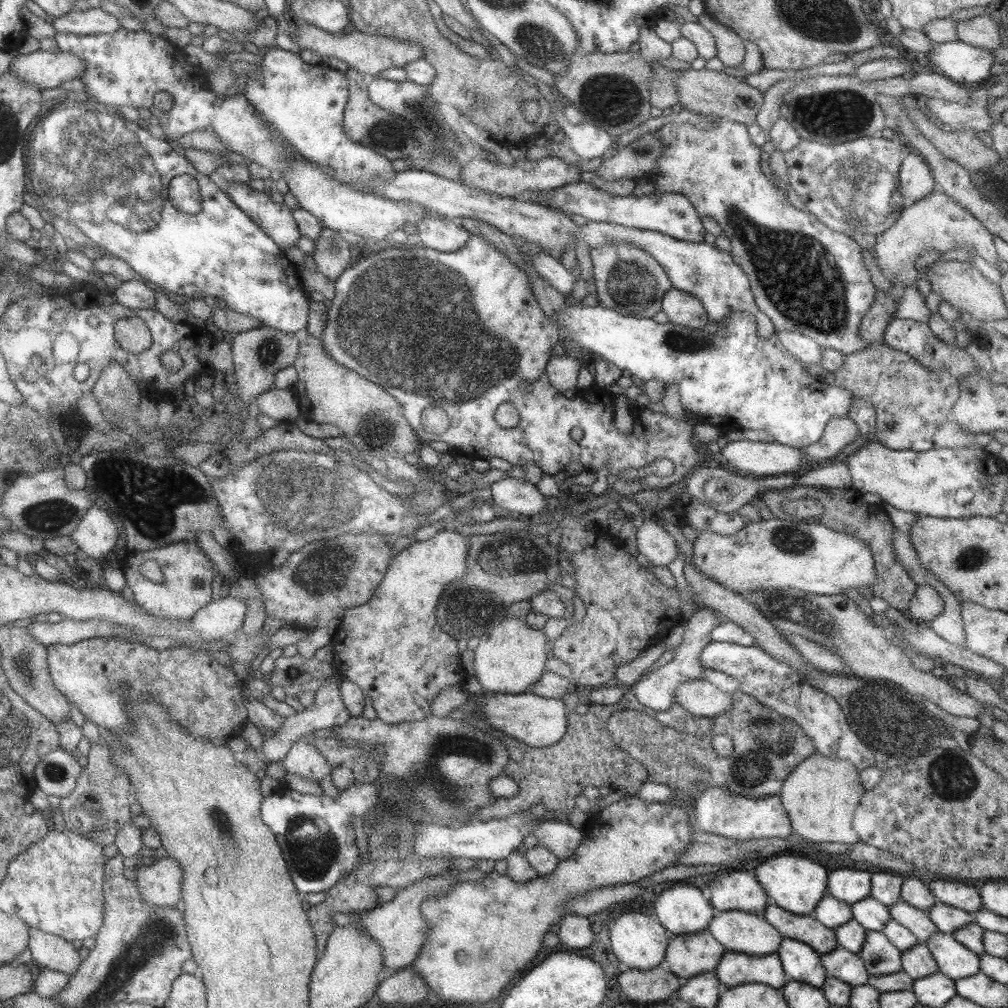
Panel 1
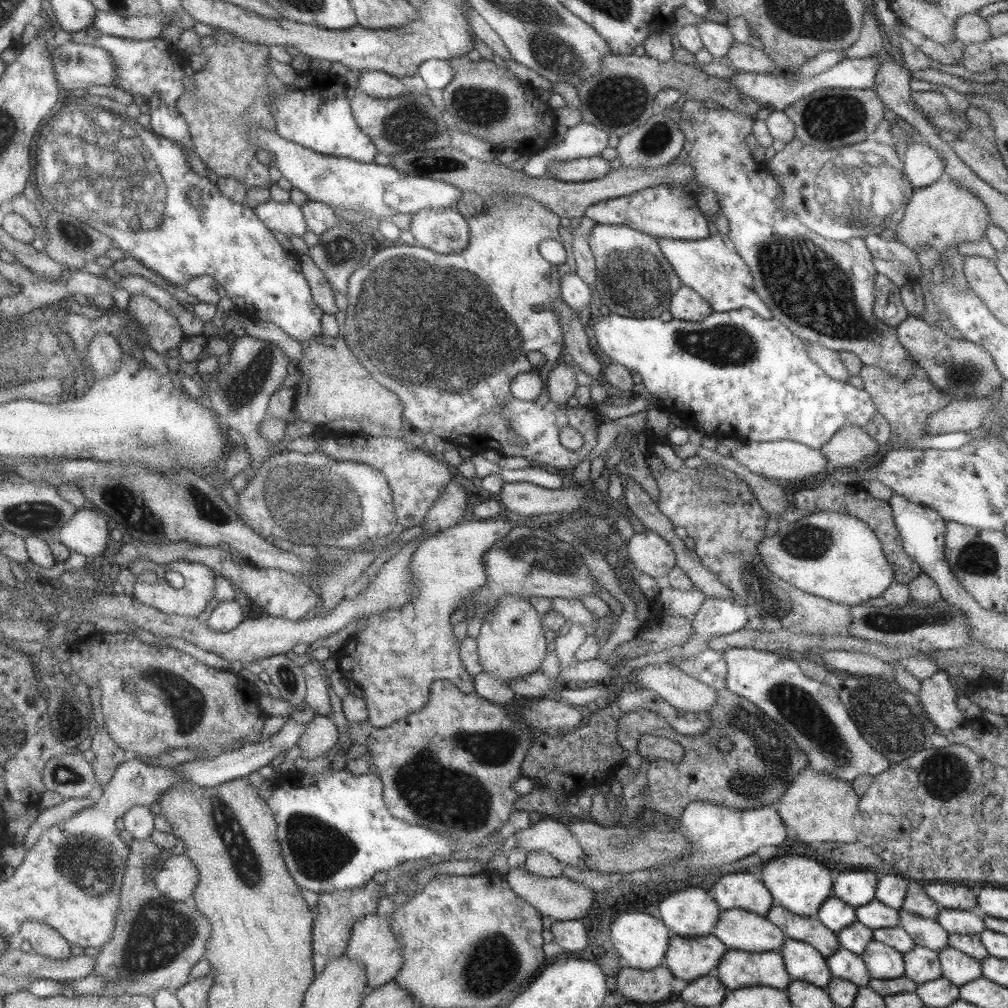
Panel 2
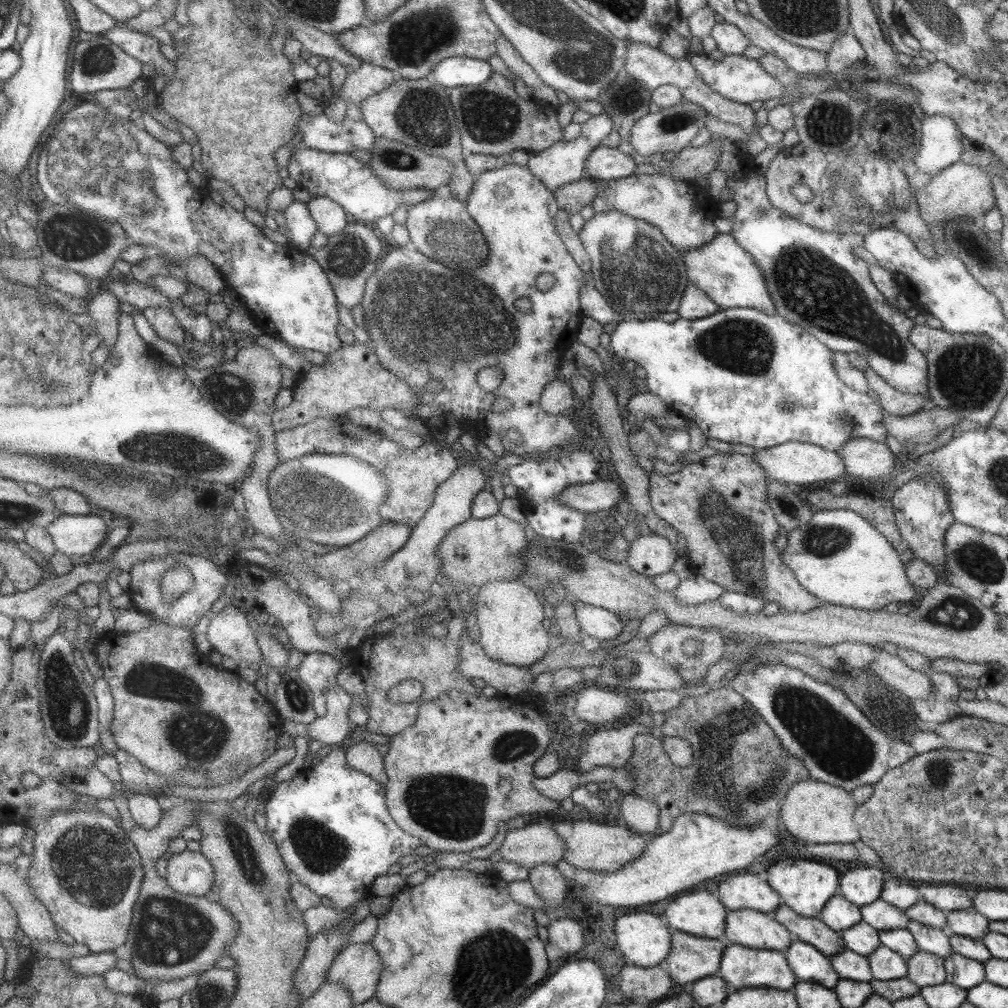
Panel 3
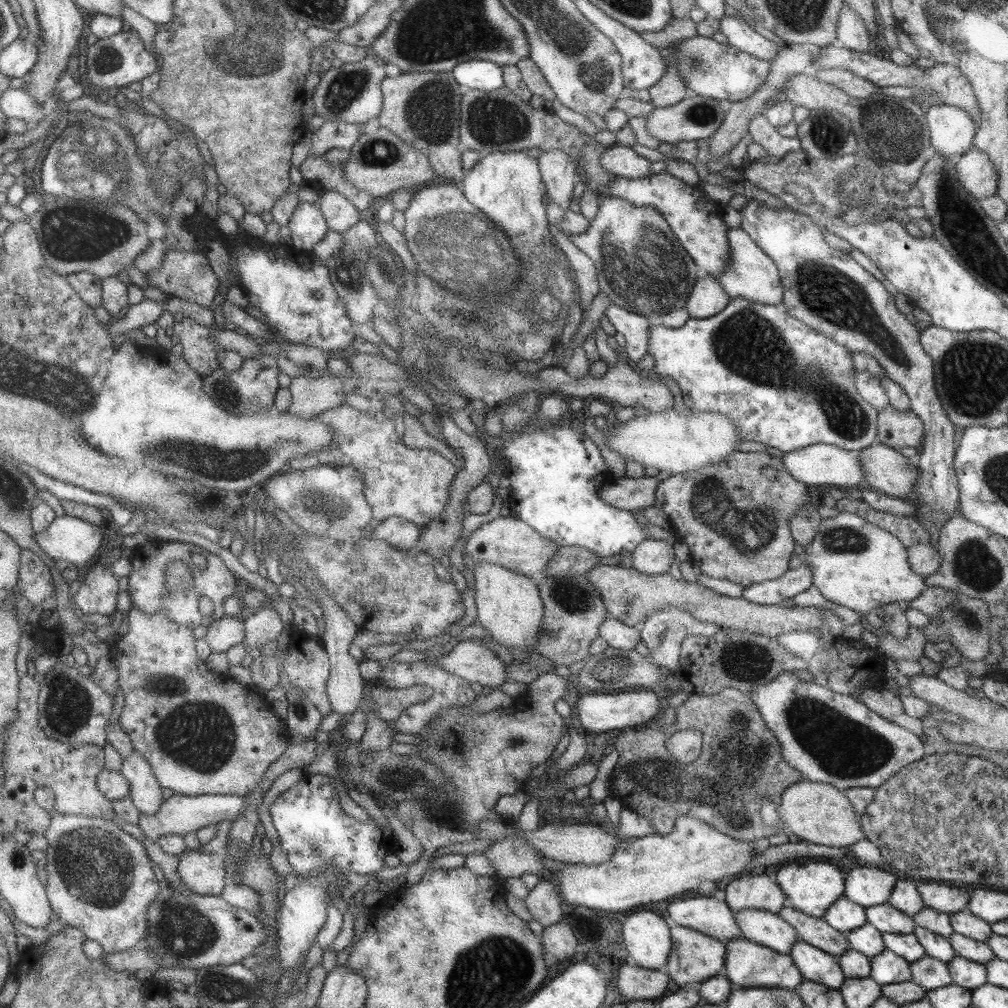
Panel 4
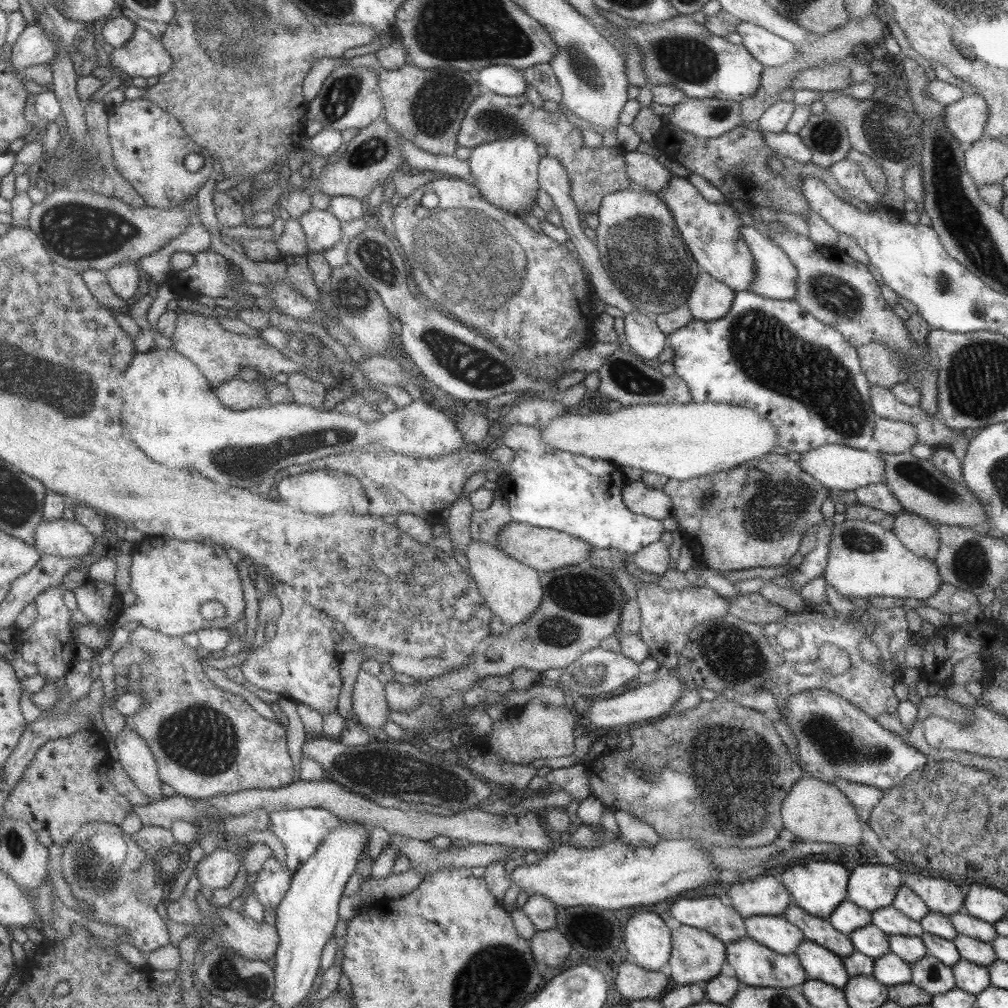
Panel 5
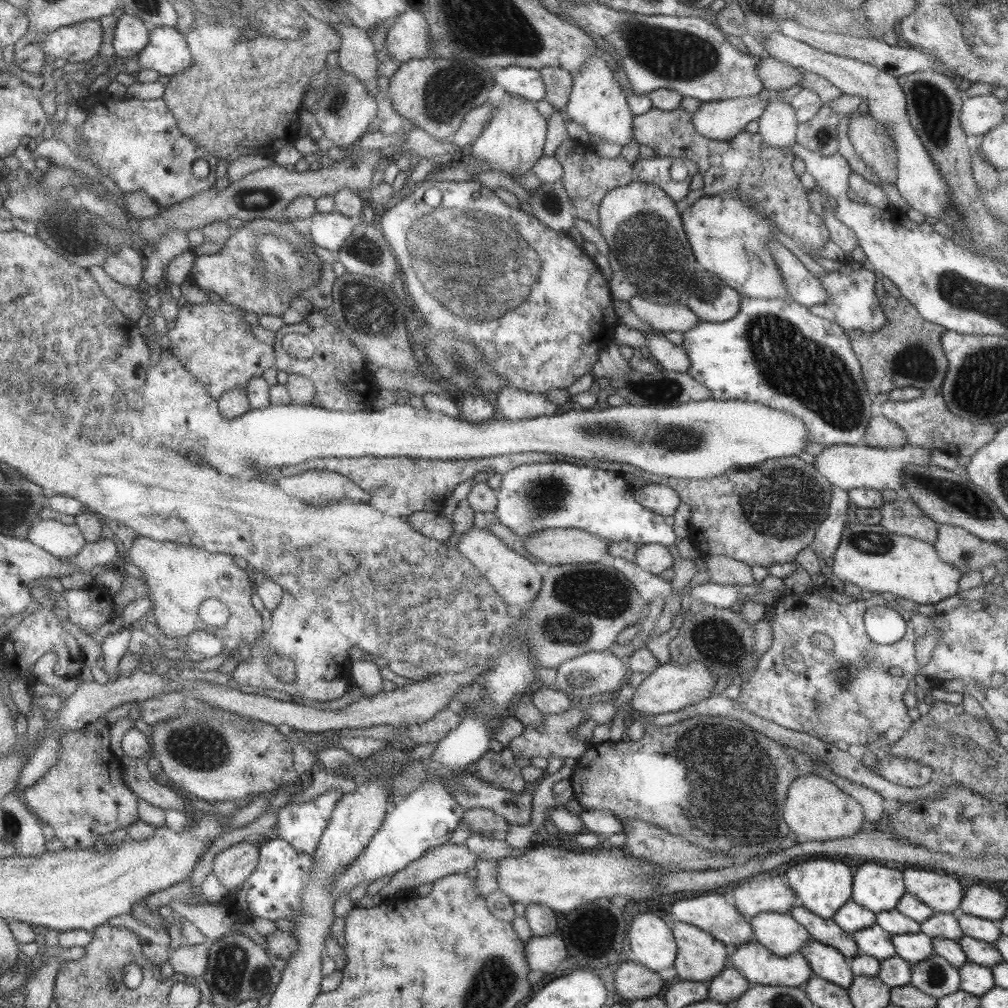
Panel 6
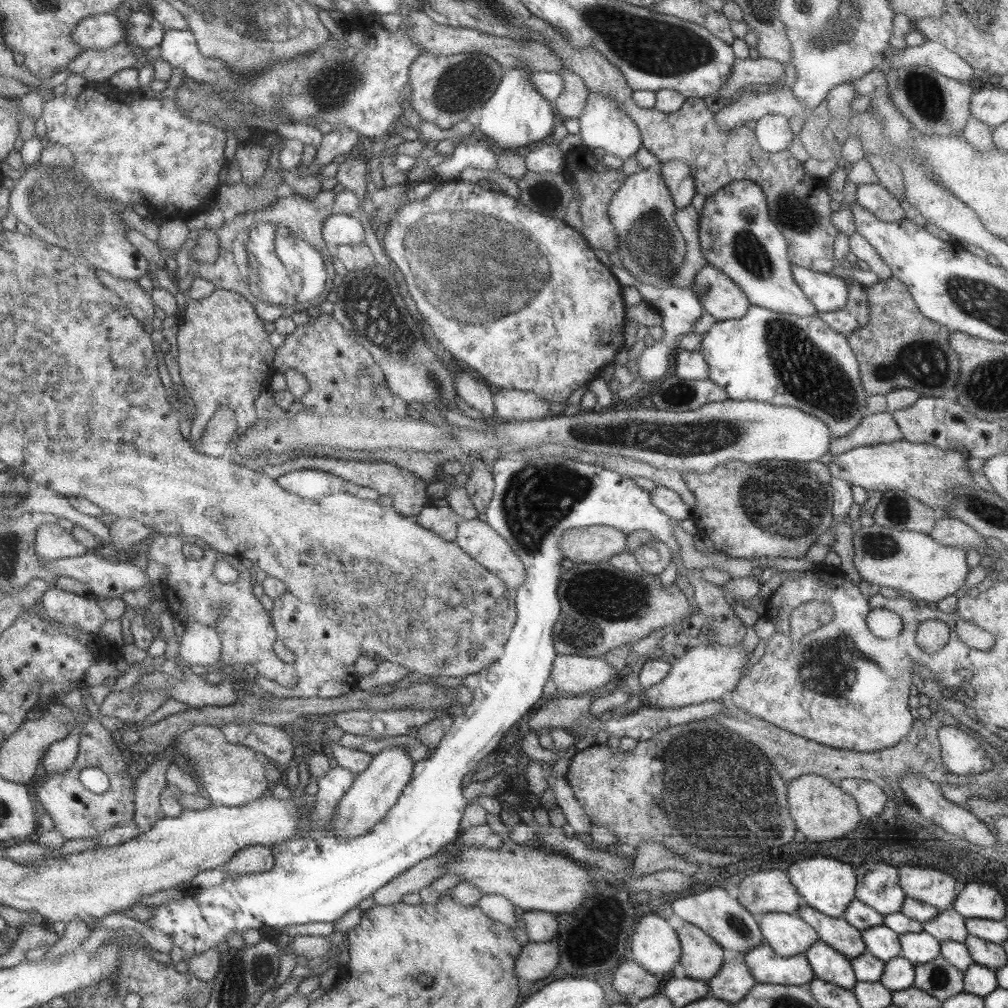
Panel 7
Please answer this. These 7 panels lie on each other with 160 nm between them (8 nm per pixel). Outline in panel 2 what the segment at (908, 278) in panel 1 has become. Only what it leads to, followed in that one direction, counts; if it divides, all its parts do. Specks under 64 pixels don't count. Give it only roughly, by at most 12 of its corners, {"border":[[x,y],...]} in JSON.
{"border":[[940,177],[912,189],[892,225],[915,253],[976,242],[985,205]]}

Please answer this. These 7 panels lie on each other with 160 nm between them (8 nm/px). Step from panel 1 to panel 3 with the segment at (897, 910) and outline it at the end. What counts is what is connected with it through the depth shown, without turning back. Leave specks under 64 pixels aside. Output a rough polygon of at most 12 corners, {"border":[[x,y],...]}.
{"border":[[908,919],[918,950],[945,958],[947,931]]}

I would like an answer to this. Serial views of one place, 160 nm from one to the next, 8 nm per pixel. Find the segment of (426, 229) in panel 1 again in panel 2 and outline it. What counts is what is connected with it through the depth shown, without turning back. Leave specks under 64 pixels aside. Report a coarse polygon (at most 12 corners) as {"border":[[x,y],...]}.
{"border":[[455,207],[415,213],[415,244],[434,253],[460,253],[468,226]]}

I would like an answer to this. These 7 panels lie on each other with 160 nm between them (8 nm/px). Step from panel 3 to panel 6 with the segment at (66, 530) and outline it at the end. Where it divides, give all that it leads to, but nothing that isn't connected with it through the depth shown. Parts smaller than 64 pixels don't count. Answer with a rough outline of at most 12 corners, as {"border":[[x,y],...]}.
{"border":[[37,520],[26,539],[59,559],[86,543],[75,523]]}

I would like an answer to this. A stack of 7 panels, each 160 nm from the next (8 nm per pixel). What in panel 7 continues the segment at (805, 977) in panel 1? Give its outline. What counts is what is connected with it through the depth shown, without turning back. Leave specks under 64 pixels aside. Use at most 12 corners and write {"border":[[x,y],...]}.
{"border":[[815,941],[803,954],[815,978],[847,990],[857,982],[850,959]]}

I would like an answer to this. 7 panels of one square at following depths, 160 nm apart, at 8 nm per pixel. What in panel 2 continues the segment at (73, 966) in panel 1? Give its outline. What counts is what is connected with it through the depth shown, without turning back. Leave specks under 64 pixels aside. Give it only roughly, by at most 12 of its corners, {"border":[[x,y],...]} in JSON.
{"border":[[38,920],[21,923],[18,940],[35,954],[63,960],[71,945]]}

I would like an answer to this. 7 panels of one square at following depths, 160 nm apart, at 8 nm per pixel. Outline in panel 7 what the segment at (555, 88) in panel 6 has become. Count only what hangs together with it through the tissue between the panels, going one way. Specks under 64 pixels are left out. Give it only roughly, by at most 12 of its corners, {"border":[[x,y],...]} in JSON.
{"border":[[569,69],[552,103],[563,119],[583,114],[589,89]]}

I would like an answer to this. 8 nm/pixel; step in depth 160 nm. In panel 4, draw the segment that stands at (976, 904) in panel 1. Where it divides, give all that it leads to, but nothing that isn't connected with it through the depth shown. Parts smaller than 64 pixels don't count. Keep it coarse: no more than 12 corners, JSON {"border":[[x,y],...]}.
{"border":[[919,882],[924,906],[937,912],[967,909],[965,890],[935,882]]}

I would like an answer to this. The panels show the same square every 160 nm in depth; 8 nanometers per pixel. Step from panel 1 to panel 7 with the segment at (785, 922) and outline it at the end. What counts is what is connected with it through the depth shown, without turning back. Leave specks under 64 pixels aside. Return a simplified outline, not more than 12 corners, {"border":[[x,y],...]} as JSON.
{"border":[[805,904],[795,914],[819,941],[851,959],[866,951],[860,930]]}

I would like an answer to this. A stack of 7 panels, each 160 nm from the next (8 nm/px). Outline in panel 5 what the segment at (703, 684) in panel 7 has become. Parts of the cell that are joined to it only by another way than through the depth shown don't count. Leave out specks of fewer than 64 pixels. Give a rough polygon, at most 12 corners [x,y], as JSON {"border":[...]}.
{"border":[[675,671],[618,696],[593,701],[587,720],[614,726],[650,722],[669,712],[683,690]]}

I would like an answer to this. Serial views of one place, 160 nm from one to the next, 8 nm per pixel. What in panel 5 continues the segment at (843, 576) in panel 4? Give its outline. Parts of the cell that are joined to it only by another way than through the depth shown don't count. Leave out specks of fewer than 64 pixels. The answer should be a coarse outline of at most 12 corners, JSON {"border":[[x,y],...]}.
{"border":[[835,521],[825,583],[846,599],[935,594],[935,562],[877,522]]}

